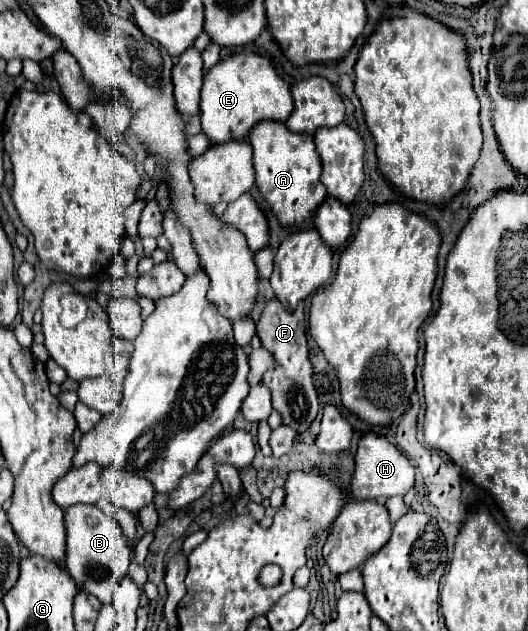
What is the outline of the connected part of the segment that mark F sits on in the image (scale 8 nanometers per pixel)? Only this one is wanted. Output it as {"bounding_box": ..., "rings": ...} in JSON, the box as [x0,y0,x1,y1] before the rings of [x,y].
{"bounding_box":[255,299,319,433],"rings":[[[271,299],[257,321],[255,333],[261,339],[261,345],[273,353],[279,363],[277,371],[269,371],[263,377],[263,383],[271,389],[273,409],[281,413],[283,425],[289,425],[297,433],[305,433],[319,413],[317,389],[313,385],[313,365],[309,361],[309,345],[305,337],[305,307],[299,305],[295,311],[287,311],[279,299]]]}

